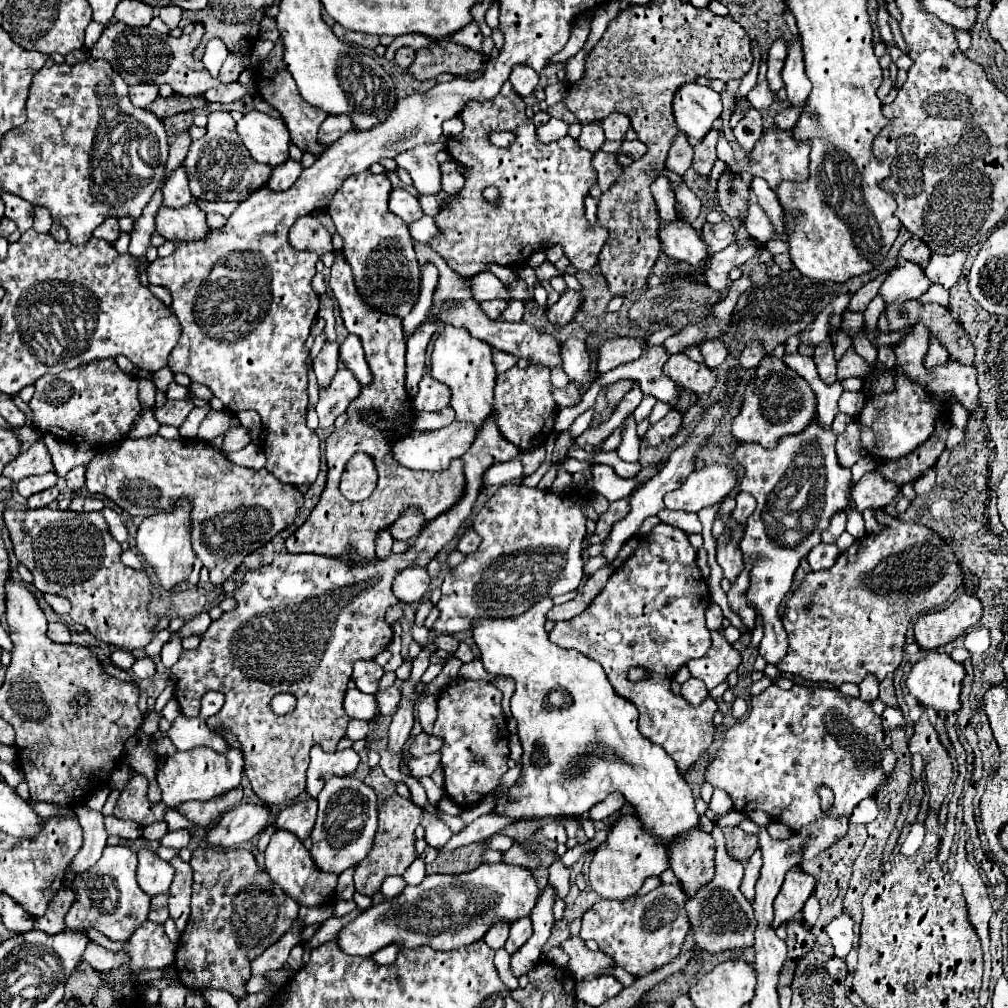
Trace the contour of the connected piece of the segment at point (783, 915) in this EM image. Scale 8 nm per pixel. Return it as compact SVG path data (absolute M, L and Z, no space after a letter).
M798 868L788 870L782 890L780 890L778 898L774 900L772 926L778 928L780 924L786 924L788 920L792 920L804 908L804 904L812 892L814 892L814 878L810 878L810 874L798 870Z

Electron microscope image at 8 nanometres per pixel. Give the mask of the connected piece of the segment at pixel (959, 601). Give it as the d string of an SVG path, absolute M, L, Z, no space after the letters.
M962 592L942 612L918 616L914 622L914 638L924 650L936 650L956 640L966 628L978 624L982 604L972 592Z

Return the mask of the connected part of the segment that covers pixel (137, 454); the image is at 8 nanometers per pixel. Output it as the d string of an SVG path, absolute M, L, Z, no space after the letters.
M158 434L140 440L126 438L114 446L106 446L100 452L96 452L96 456L90 460L86 468L86 488L92 494L102 494L110 498L130 516L148 518L150 514L170 512L180 498L190 500L192 550L196 558L200 558L202 564L210 570L210 582L216 586L222 586L238 570L246 556L250 556L254 550L268 544L278 532L288 528L304 504L304 496L296 486L280 482L278 478L274 478L274 474L266 472L264 468L252 470L238 466L232 460L228 460L226 454L222 454L222 450L206 444L204 440L166 440Z

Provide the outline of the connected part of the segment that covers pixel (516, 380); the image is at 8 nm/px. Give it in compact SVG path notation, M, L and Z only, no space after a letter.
M514 366L508 372L498 374L494 400L502 436L514 442L520 450L528 450L534 440L546 440L550 436L558 408L552 398L550 370L544 366L528 366L524 370Z

